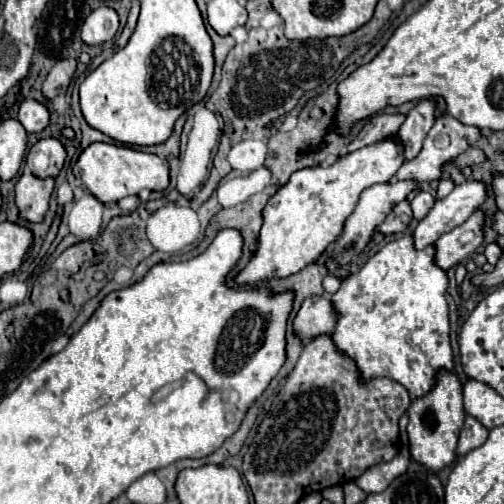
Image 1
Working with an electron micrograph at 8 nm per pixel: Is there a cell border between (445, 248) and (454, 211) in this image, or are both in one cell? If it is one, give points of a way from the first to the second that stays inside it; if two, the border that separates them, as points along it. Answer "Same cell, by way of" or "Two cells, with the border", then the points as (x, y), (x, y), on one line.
Two cells, with the border (435, 244), (442, 234), (450, 232), (456, 226), (461, 226), (476, 210), (479, 210)

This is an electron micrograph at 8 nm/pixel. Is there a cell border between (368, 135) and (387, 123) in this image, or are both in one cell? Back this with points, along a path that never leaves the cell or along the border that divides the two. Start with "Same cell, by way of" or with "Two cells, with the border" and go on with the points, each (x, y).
Same cell, by way of (380, 121)

